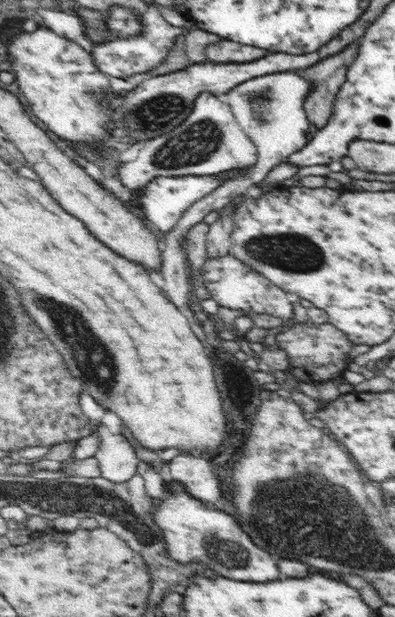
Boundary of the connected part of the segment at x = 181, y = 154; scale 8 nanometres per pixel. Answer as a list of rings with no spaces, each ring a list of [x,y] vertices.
[[[208,91],[192,102],[187,118],[158,137],[149,139],[134,161],[119,167],[119,179],[128,189],[139,189],[154,177],[212,175],[232,169],[249,169],[257,162],[257,147],[238,125],[230,106],[223,98]]]

